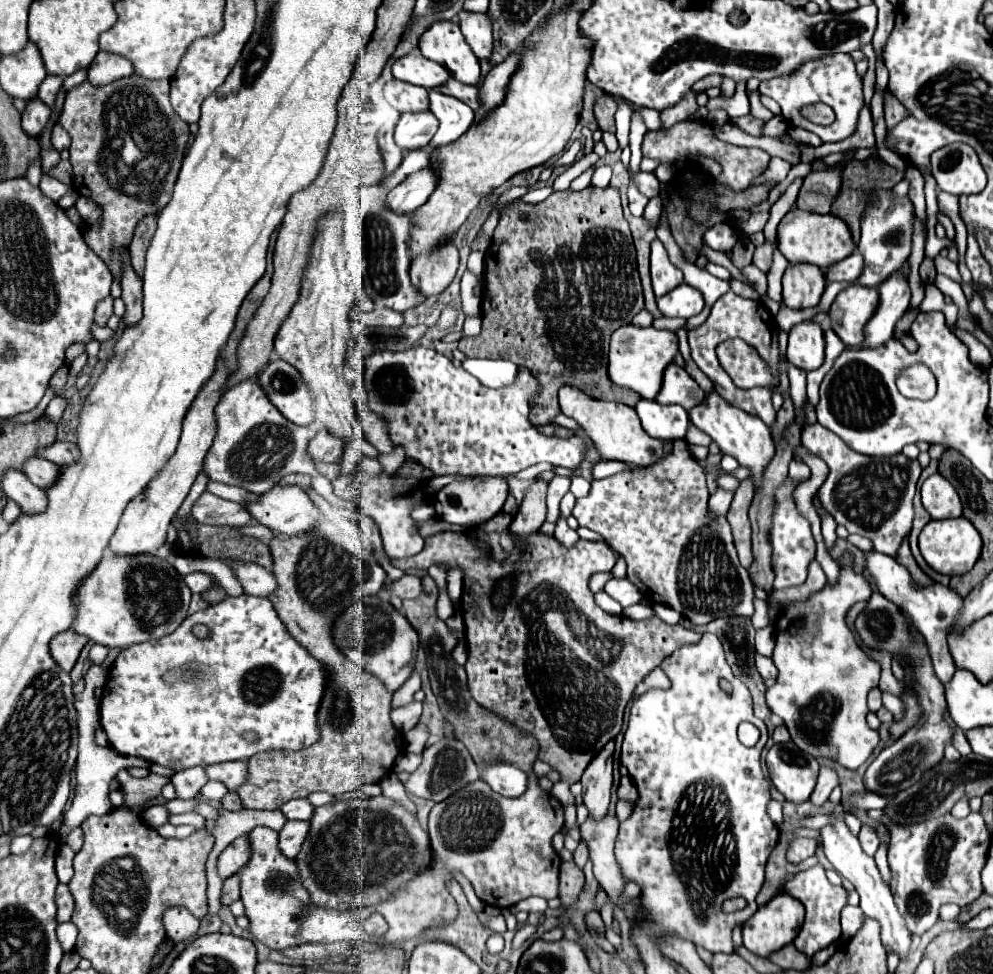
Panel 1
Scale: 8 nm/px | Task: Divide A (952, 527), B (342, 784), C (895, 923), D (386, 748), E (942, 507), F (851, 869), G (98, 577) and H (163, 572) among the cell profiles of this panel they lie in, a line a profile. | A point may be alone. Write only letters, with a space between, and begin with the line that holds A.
A
B D
C F
E
G H

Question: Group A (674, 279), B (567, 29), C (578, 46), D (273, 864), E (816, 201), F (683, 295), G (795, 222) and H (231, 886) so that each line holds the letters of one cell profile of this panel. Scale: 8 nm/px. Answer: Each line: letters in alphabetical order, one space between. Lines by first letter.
A
B C
D
E
F
G
H

